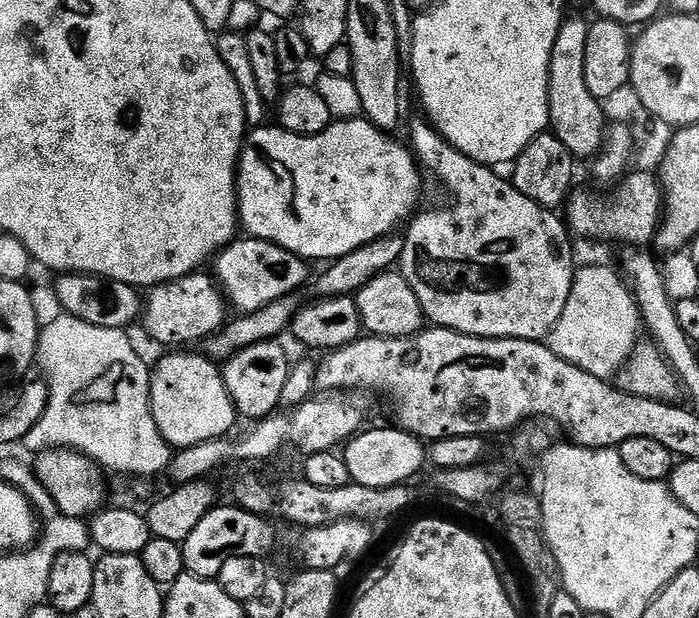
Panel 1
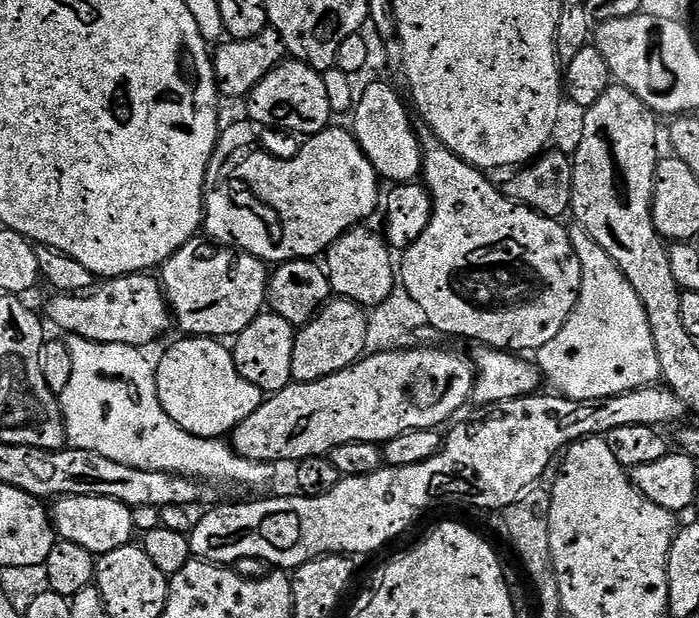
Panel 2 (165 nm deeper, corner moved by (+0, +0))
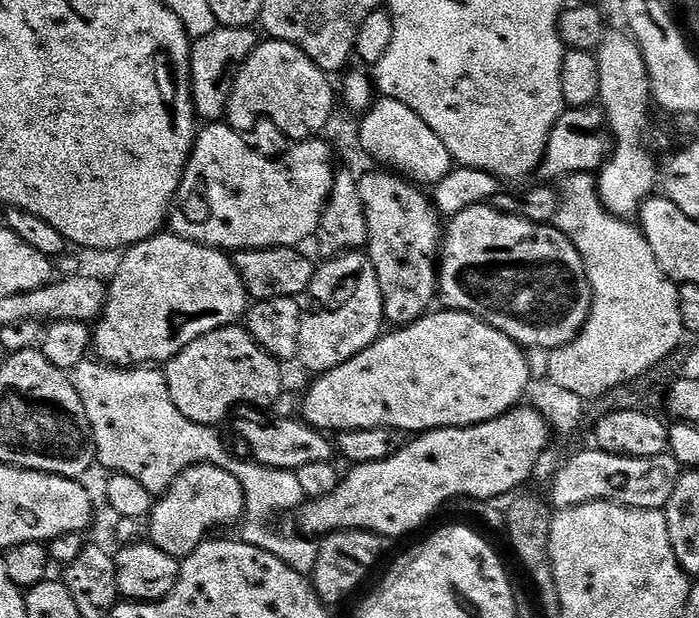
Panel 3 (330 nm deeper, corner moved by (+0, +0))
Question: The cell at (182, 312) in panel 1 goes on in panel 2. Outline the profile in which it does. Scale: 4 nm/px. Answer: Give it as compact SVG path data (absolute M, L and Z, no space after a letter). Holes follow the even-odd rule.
M134 272L131 276L113 276L111 278L105 279L103 281L104 284L99 288L99 286L93 287L91 291L87 294L56 294L51 298L52 301L48 304L48 316L47 319L57 324L58 327L64 331L64 334L68 336L81 336L82 338L86 338L90 342L98 342L99 344L125 344L126 346L130 346L131 348L138 348L141 350L147 349L147 344L152 344L156 339L159 338L160 335L163 334L164 331L167 330L168 324L170 328L170 309L168 307L168 301L164 295L164 289L157 277L152 274L145 274L142 272Z

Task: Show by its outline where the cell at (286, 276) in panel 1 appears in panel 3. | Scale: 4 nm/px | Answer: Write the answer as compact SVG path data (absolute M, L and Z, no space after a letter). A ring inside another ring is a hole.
M175 234L164 235L154 235L127 249L112 276L112 284L110 280L107 285L104 310L94 324L94 352L109 366L163 365L174 359L190 342L219 328L233 327L245 317L250 307L249 294L233 257L227 251L196 244Z

